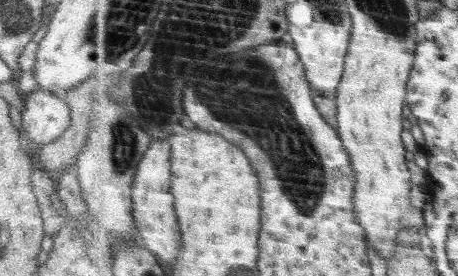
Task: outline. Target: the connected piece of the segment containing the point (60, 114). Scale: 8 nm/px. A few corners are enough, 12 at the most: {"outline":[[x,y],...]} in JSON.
{"outline":[[38,88],[24,97],[22,128],[34,148],[70,123],[60,96]]}

